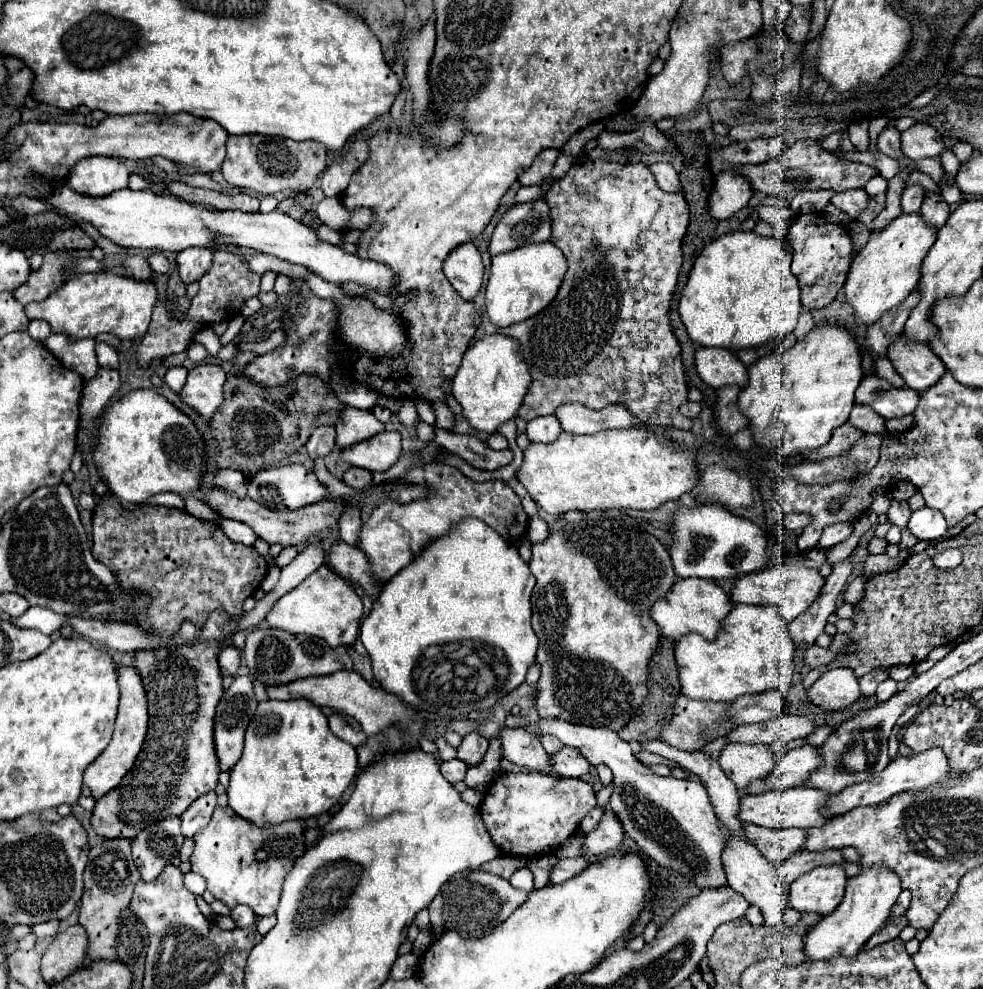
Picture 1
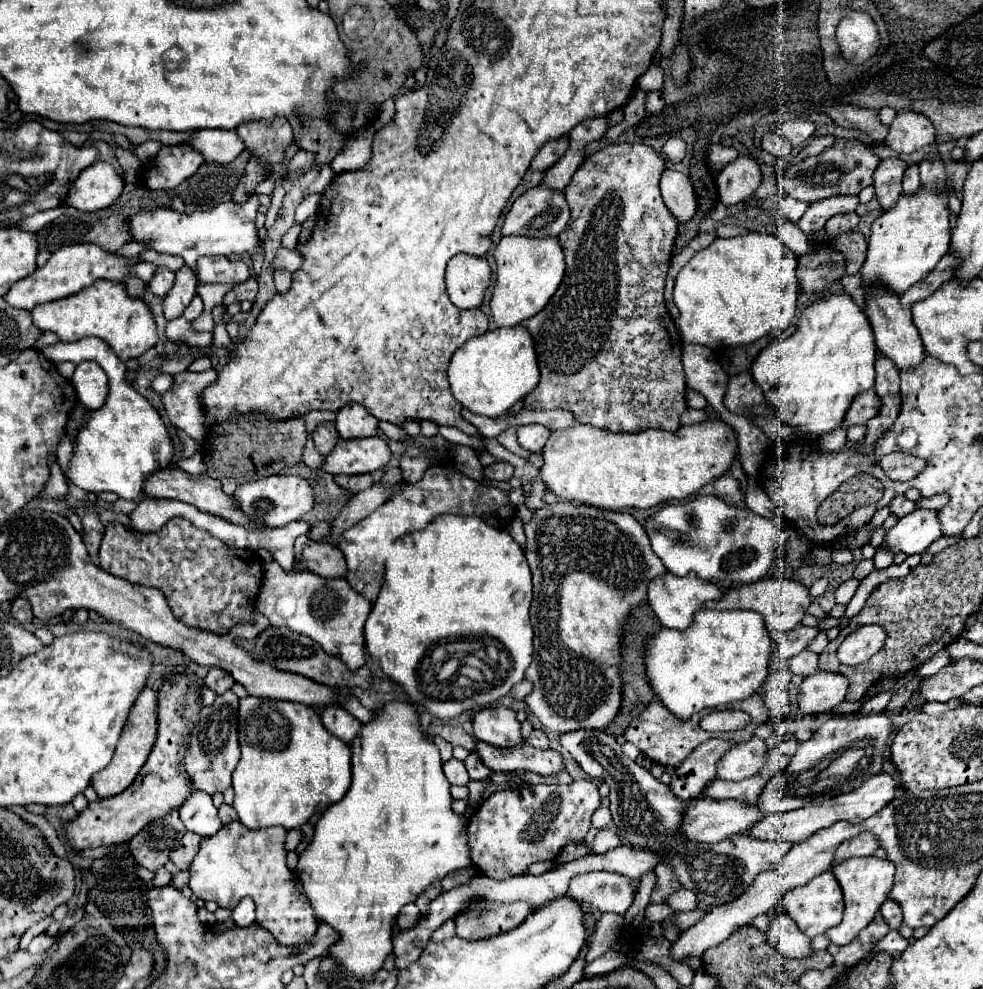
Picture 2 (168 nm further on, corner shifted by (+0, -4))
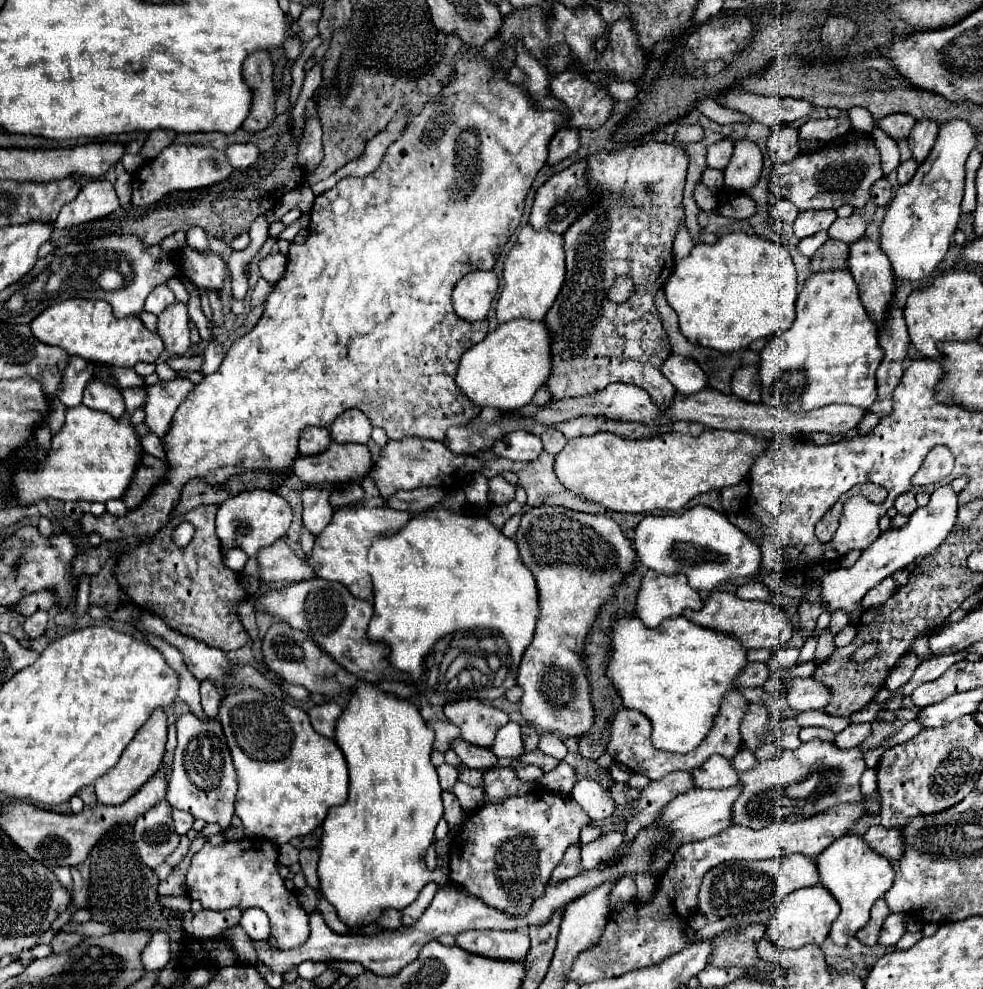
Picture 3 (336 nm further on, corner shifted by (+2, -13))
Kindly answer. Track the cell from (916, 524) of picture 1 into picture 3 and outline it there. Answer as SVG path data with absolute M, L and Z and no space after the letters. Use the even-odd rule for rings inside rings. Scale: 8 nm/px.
M947 485L935 489L931 495L931 501L925 507L917 509L903 527L881 533L877 537L877 541L873 541L873 545L869 545L869 549L863 551L863 555L859 557L859 561L853 567L839 567L823 579L821 595L825 601L825 609L829 613L843 609L843 611L855 613L859 617L863 613L863 609L861 609L863 595L871 587L875 587L881 579L893 575L897 569L907 567L909 563L913 563L919 557L927 557L927 555L935 553L939 549L939 545L951 533L955 519L957 519L957 493Z

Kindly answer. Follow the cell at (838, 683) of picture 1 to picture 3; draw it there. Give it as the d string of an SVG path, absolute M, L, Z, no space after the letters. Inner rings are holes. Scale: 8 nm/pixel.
M797 677L797 681L787 683L789 707L797 713L825 709L831 699L831 691L821 685L815 677Z

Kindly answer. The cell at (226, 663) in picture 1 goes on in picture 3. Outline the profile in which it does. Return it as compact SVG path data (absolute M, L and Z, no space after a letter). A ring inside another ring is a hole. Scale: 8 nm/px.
M209 681L201 683L201 705L207 717L217 717L219 715L219 705L221 705L221 695L217 687Z

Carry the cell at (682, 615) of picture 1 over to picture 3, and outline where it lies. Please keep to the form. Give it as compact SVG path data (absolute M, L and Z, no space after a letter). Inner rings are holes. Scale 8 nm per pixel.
M647 571L637 593L637 615L649 629L657 629L665 619L679 617L685 609L699 611L703 607L701 595L689 587L687 577L661 575Z

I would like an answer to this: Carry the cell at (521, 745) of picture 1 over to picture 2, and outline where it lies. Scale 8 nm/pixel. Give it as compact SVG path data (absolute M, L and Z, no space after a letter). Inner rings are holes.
M487 706L475 710L471 716L471 726L477 740L497 748L519 746L525 742L519 734L521 724L515 712L505 706Z

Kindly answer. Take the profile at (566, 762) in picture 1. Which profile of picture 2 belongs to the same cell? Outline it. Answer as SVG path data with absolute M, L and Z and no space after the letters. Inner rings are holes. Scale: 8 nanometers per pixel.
M477 742L475 752L493 772L533 770L537 774L549 776L565 768L561 754L553 750L537 750L529 744L523 744L523 748L491 748L491 744Z

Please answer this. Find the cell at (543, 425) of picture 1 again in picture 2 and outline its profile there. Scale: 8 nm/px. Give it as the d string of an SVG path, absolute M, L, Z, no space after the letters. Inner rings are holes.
M531 424L531 426L521 426L517 430L517 442L529 450L529 452L541 452L547 438L549 438L549 430L545 426L539 426L539 424Z

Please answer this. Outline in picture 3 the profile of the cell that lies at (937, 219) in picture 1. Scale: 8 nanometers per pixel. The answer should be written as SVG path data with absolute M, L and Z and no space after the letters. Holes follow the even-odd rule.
M935 121L915 123L913 135L909 135L907 143L909 143L909 149L911 149L913 159L917 161L917 165L921 165L929 157L933 145L935 145L937 133L939 133L939 127L937 127Z

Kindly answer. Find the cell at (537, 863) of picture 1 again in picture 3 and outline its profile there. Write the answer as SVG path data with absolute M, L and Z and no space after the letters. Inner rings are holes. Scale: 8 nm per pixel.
M491 931L489 935L457 935L457 945L469 953L495 959L523 959L529 951L529 933Z

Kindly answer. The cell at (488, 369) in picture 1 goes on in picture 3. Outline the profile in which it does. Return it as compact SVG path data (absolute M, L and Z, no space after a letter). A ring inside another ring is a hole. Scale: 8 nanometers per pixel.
M509 321L467 349L457 365L457 389L477 407L519 411L549 377L549 335L539 321Z

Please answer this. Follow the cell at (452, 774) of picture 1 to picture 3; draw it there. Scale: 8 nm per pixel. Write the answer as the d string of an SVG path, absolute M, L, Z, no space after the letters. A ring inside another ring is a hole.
M443 763L443 765L439 765L439 767L437 767L437 773L439 773L441 787L443 787L445 791L451 791L451 789L453 789L453 785L457 783L457 767Z

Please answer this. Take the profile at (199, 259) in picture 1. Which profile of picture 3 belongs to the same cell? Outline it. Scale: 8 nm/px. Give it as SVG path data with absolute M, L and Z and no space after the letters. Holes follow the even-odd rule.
M177 301L171 307L167 307L159 315L159 337L165 343L165 349L173 355L181 355L189 345L189 315L187 315L187 305Z

